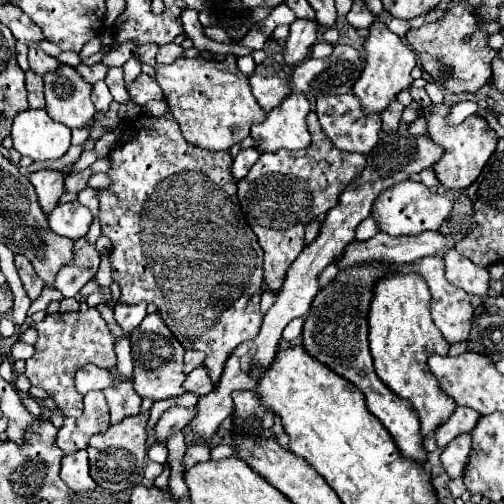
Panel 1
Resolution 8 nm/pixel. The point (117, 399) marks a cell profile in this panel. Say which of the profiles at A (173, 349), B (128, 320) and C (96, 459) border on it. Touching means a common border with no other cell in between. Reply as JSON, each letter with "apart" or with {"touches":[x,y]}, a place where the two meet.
{"A":{"touches":[136,391]},"B":"apart","C":{"touches":[125,417]}}

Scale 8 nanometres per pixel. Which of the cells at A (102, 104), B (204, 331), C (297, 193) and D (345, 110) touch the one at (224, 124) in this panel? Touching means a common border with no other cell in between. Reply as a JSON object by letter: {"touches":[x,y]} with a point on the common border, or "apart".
{"A":"apart","B":{"touches":[188,141]},"C":"apart","D":"apart"}

